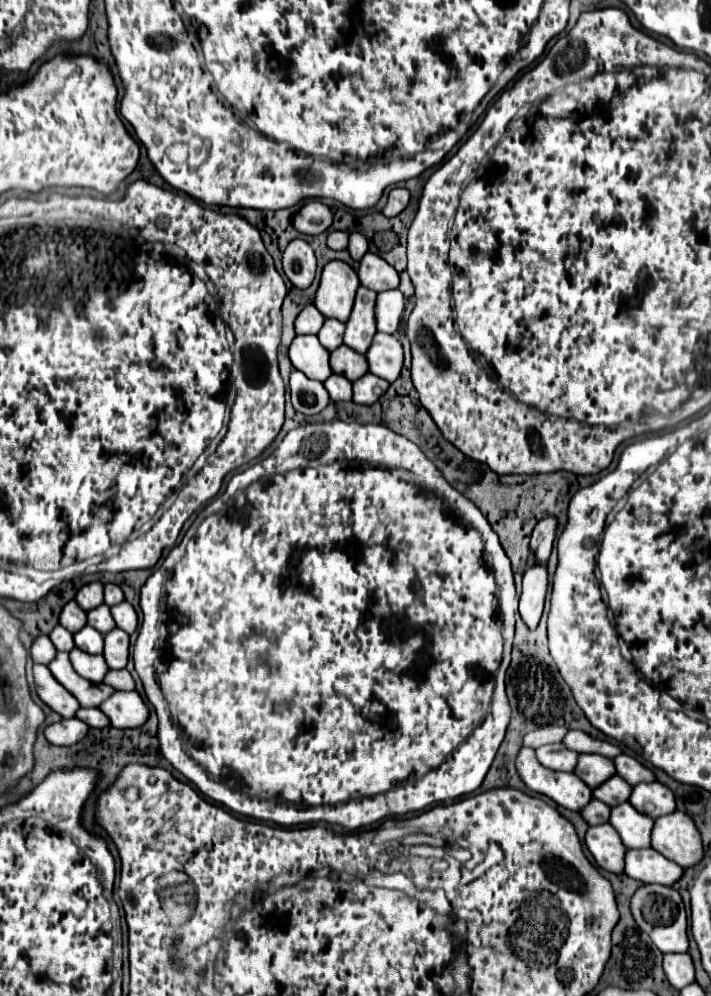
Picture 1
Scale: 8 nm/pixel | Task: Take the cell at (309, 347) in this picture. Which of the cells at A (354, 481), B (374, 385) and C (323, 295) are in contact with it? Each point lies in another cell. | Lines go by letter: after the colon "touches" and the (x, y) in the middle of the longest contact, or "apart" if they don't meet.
A: apart
B: apart
C: apart

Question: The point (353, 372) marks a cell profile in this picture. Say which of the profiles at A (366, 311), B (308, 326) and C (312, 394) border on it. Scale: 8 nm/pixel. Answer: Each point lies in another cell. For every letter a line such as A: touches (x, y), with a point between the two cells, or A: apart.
A: touches (353, 349)
B: apart
C: apart

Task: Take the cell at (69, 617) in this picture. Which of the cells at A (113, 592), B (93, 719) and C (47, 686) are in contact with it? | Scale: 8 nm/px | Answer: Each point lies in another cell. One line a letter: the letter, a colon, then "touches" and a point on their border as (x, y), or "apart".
A: apart
B: apart
C: apart

